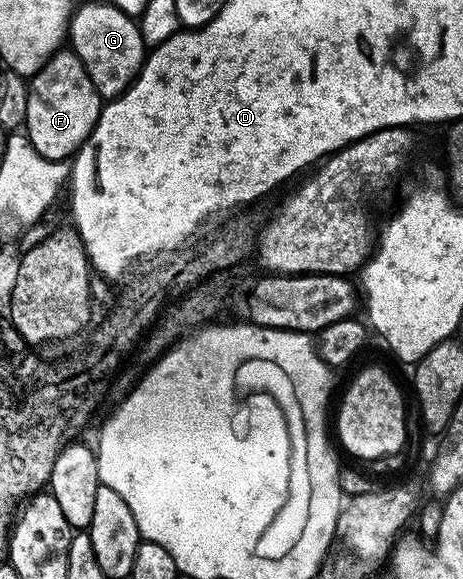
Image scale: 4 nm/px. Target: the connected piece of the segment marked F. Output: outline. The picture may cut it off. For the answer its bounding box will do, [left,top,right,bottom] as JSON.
[25,49,104,160]

